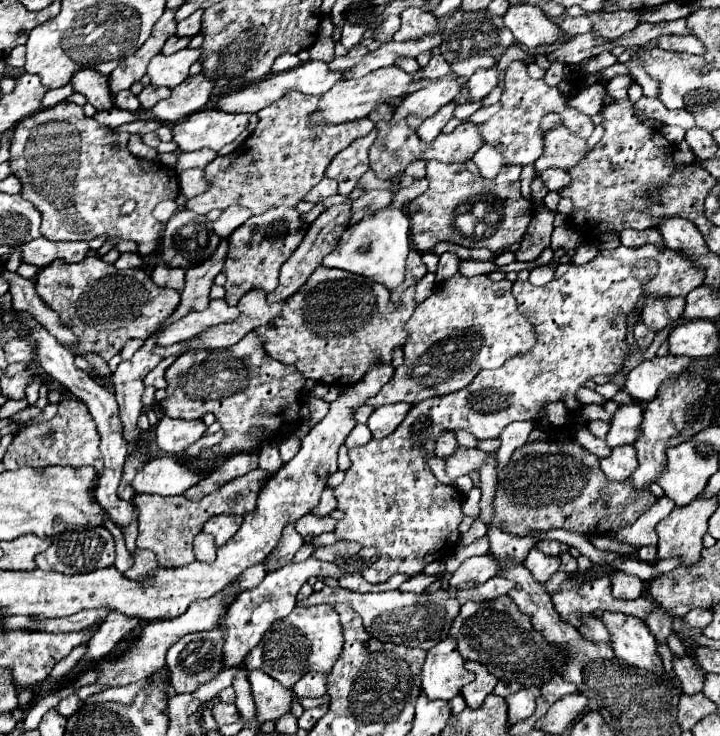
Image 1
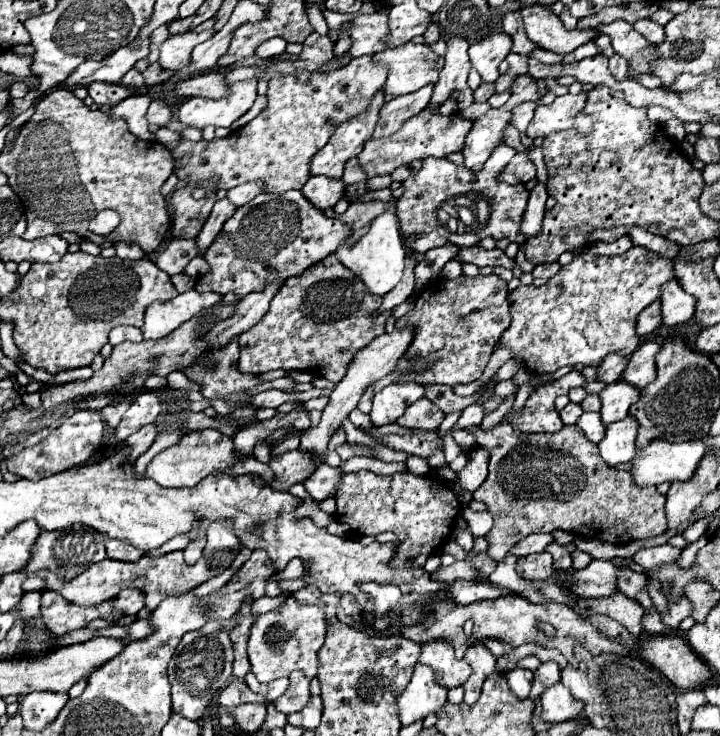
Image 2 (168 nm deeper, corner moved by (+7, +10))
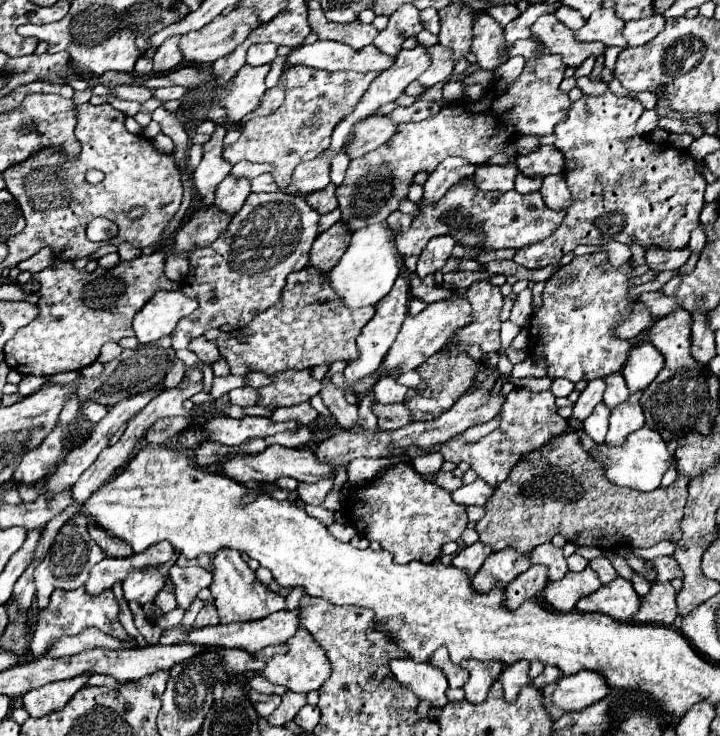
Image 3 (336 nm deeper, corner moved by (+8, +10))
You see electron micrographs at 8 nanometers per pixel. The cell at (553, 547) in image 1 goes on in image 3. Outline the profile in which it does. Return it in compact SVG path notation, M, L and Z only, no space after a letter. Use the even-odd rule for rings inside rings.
M503 549L503 551L491 553L489 559L473 577L473 587L479 591L489 591L495 585L505 587L519 573L527 571L529 565L531 565L531 557L519 553L517 549Z

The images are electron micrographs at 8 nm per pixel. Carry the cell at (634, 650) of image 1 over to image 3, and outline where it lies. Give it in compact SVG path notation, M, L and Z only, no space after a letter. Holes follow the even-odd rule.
M617 577L609 585L603 585L595 593L577 601L577 611L601 611L617 621L631 621L639 609L639 595L635 593L631 581Z

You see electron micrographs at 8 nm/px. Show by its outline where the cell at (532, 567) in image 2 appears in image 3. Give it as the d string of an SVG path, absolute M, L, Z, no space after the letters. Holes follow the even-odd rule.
M531 565L525 573L515 577L515 581L511 581L511 585L507 585L505 605L509 609L515 609L525 599L535 597L539 591L543 591L545 585L547 585L547 567L545 565Z

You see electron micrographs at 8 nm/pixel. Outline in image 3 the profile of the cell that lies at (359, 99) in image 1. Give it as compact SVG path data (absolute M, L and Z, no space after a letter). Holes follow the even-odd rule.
M433 45L427 49L427 55L431 57L431 65L427 67L427 71L419 77L419 83L429 89L433 87L435 83L441 83L445 81L451 71L453 71L453 61L451 61L451 51L447 47L441 47L441 45Z

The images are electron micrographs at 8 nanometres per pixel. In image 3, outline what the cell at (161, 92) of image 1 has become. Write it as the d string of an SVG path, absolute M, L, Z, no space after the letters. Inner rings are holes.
M171 37L157 49L153 57L153 73L167 73L179 65L181 53L177 49L177 43L179 43L179 37Z

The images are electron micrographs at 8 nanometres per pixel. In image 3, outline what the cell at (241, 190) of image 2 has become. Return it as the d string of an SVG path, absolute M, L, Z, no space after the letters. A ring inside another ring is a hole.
M263 173L255 179L251 179L251 191L253 193L261 193L261 191L277 191L277 183L273 181L273 177L269 173Z

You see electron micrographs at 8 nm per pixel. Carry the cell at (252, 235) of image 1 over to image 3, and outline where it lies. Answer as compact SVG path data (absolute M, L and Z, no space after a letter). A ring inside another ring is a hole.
M275 191L275 193L251 193L245 205L235 213L229 227L217 237L215 243L203 249L193 249L189 255L189 275L183 281L183 293L187 297L195 297L199 307L183 317L173 333L173 349L183 349L191 339L201 337L209 329L219 329L223 325L231 325L231 329L239 329L251 323L253 317L267 311L269 305L275 305L285 287L285 279L293 271L301 271L307 267L311 245L319 233L319 213L311 209L303 197Z

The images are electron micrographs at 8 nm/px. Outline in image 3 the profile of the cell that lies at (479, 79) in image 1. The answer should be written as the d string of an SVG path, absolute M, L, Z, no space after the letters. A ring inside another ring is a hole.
M535 3L535 5L529 5L529 9L525 13L521 13L515 21L511 21L505 27L505 49L501 49L501 57L507 59L509 45L513 45L519 39L531 37L531 25L537 21L537 17L541 17L545 13L555 13L559 7L561 7L561 3L553 3L553 5Z

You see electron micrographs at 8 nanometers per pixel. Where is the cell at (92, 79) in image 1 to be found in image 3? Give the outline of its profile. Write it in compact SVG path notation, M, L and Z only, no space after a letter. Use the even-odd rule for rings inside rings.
M121 85L121 87L109 87L109 91L117 97L117 99L125 99L125 101L137 101L143 103L147 99L153 97L153 91L141 85Z

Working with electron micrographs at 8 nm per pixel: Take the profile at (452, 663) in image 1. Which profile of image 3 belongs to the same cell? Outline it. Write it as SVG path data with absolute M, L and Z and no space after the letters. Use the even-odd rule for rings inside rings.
M439 665L441 669L443 669L443 673L445 673L445 677L447 677L447 681L449 681L449 687L463 687L465 683L467 683L467 677L469 677L469 673L467 673L467 669L463 669L461 665Z

